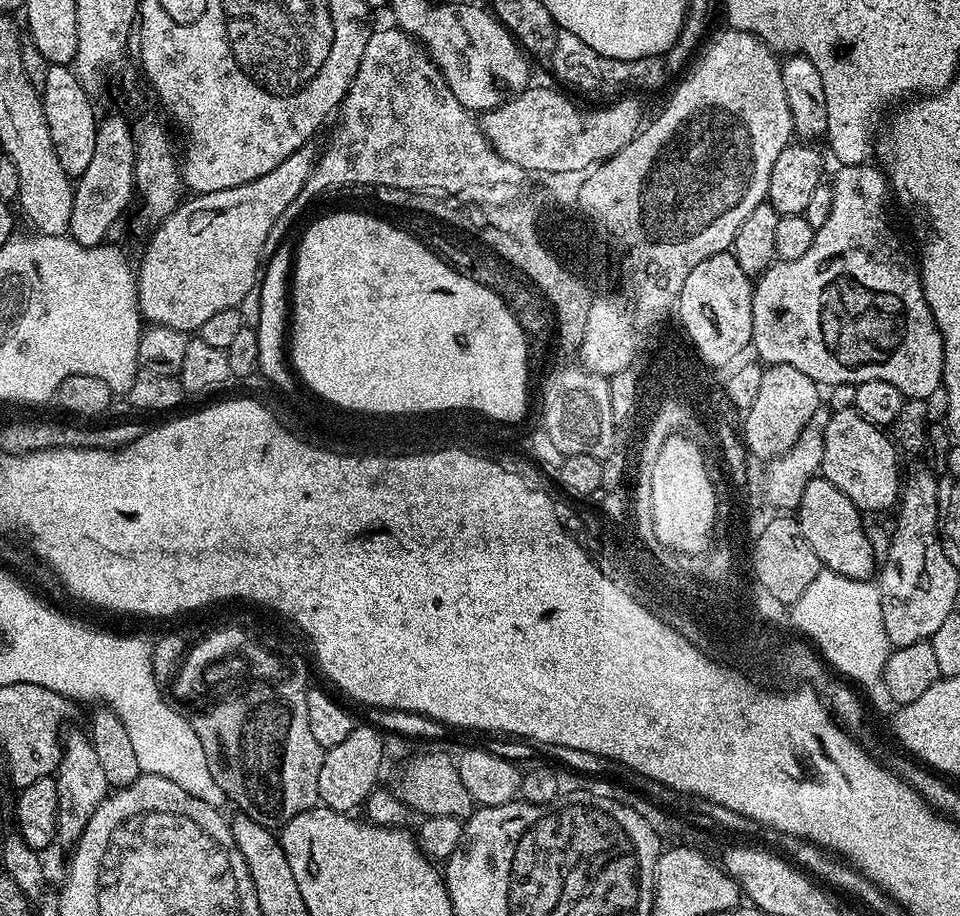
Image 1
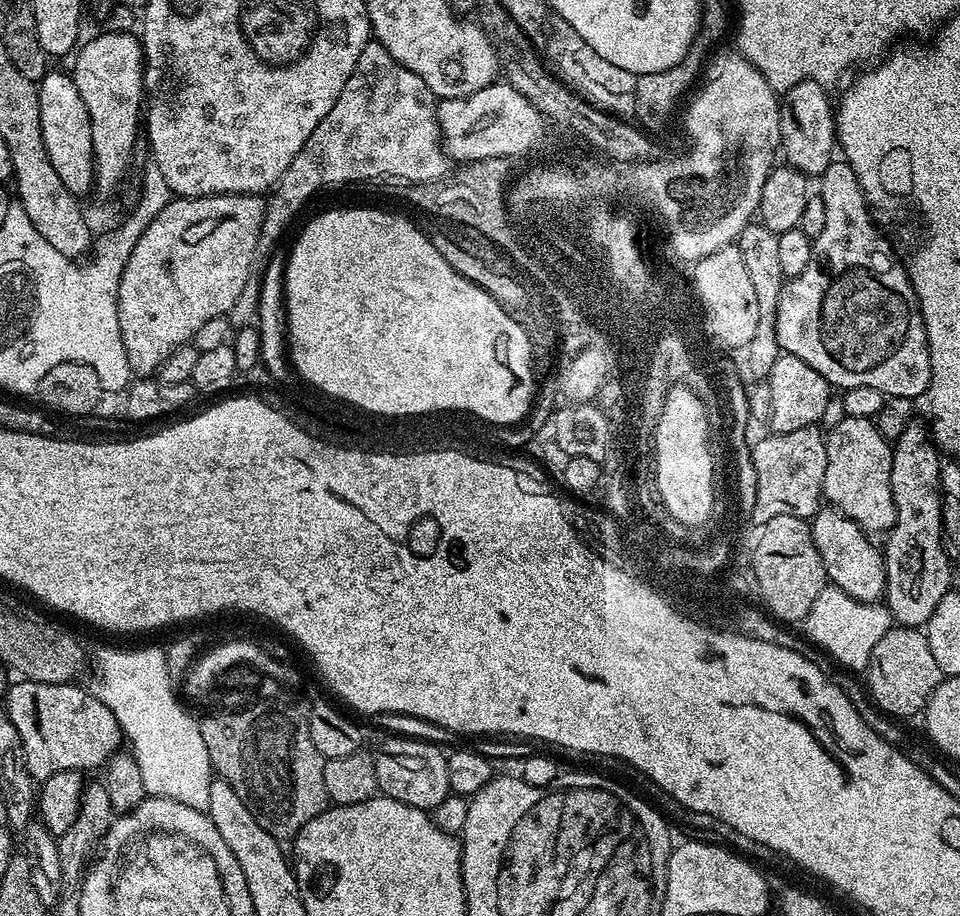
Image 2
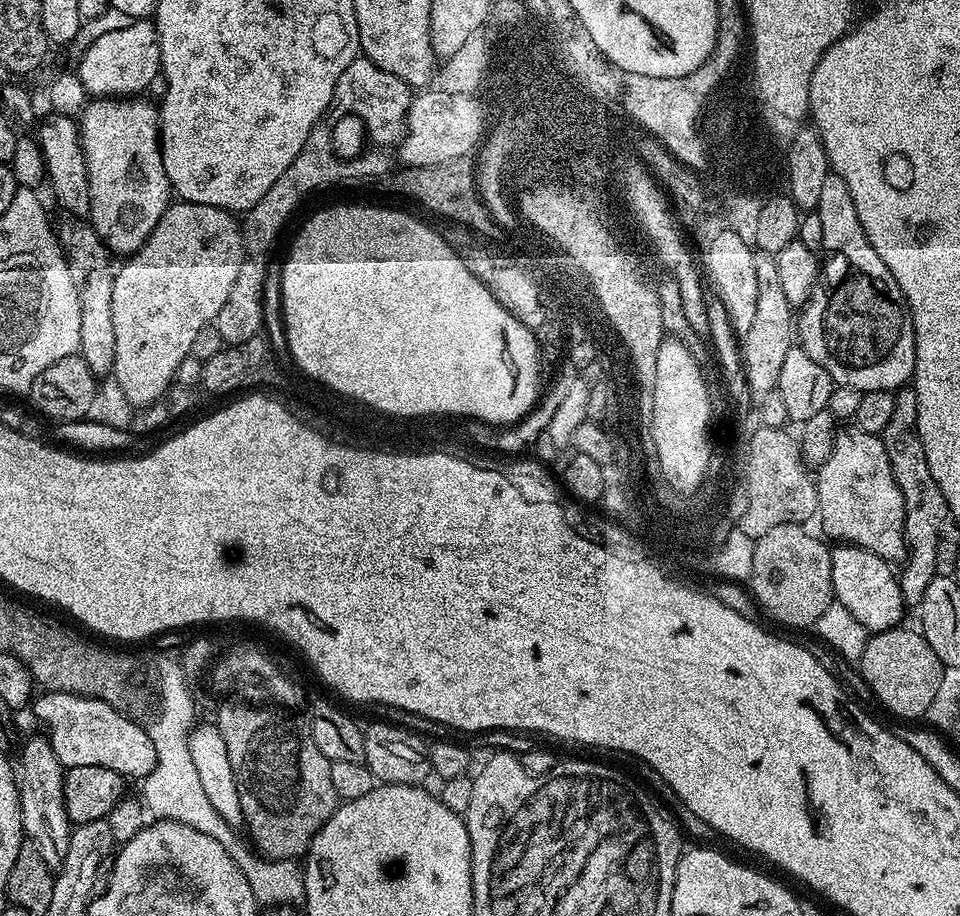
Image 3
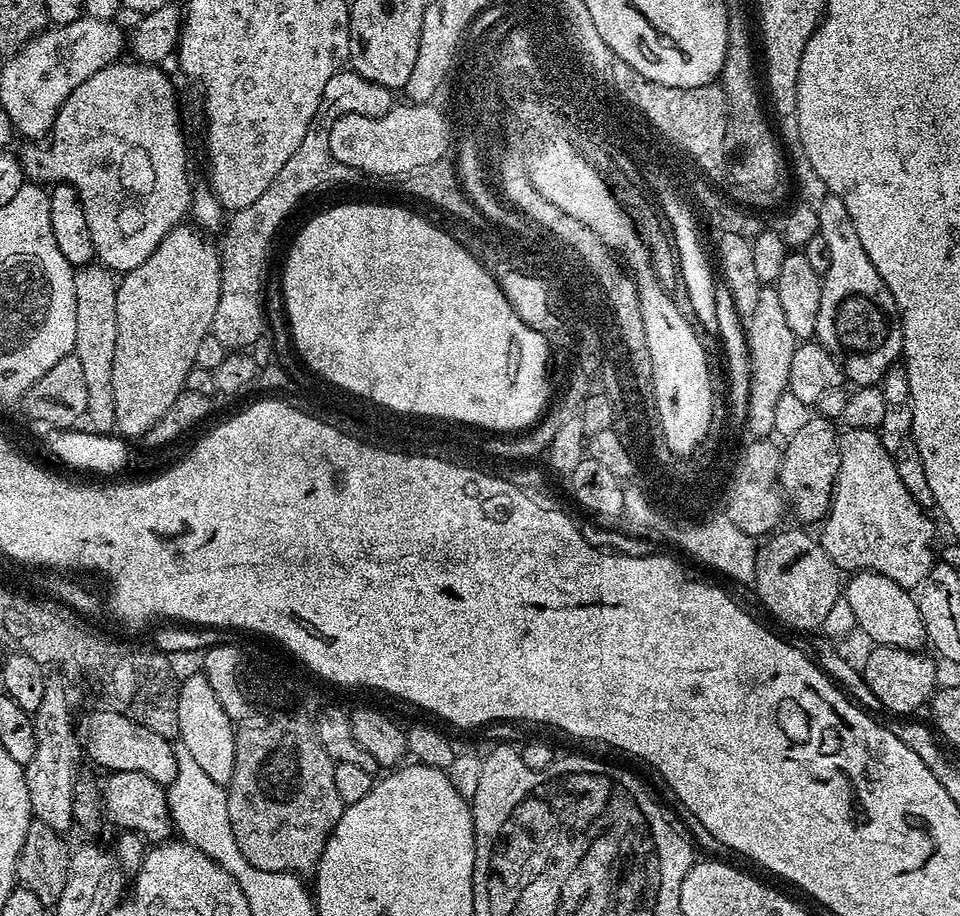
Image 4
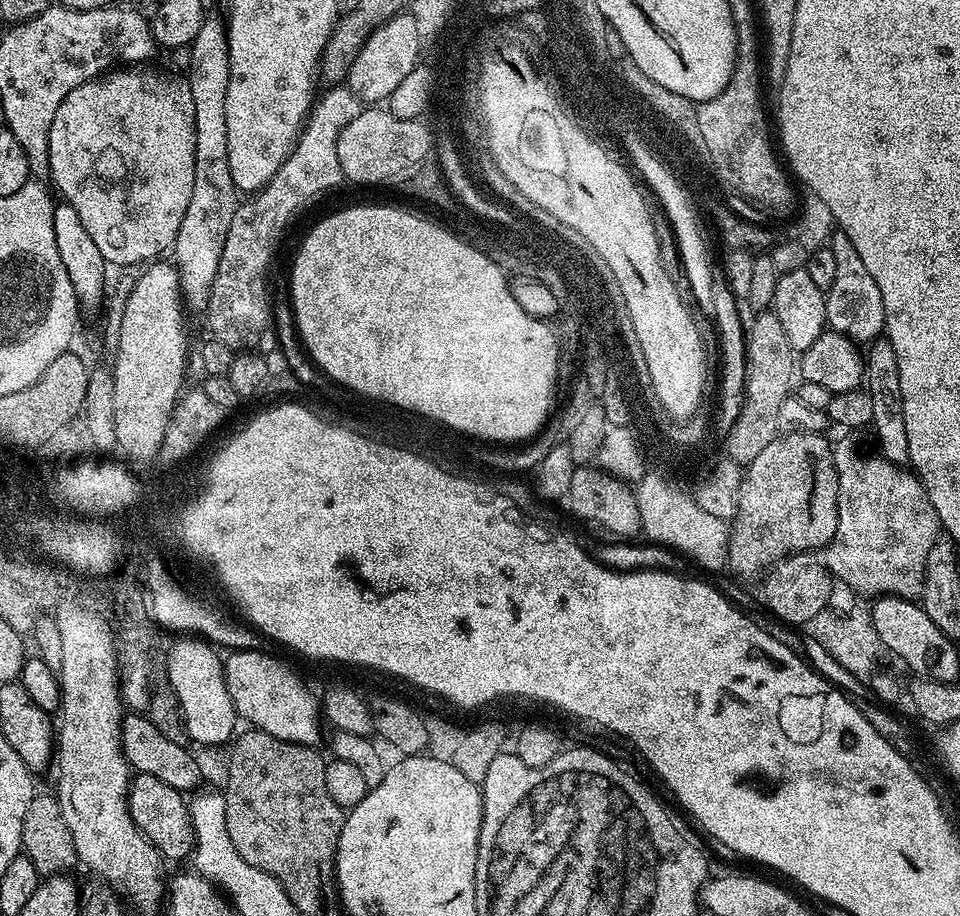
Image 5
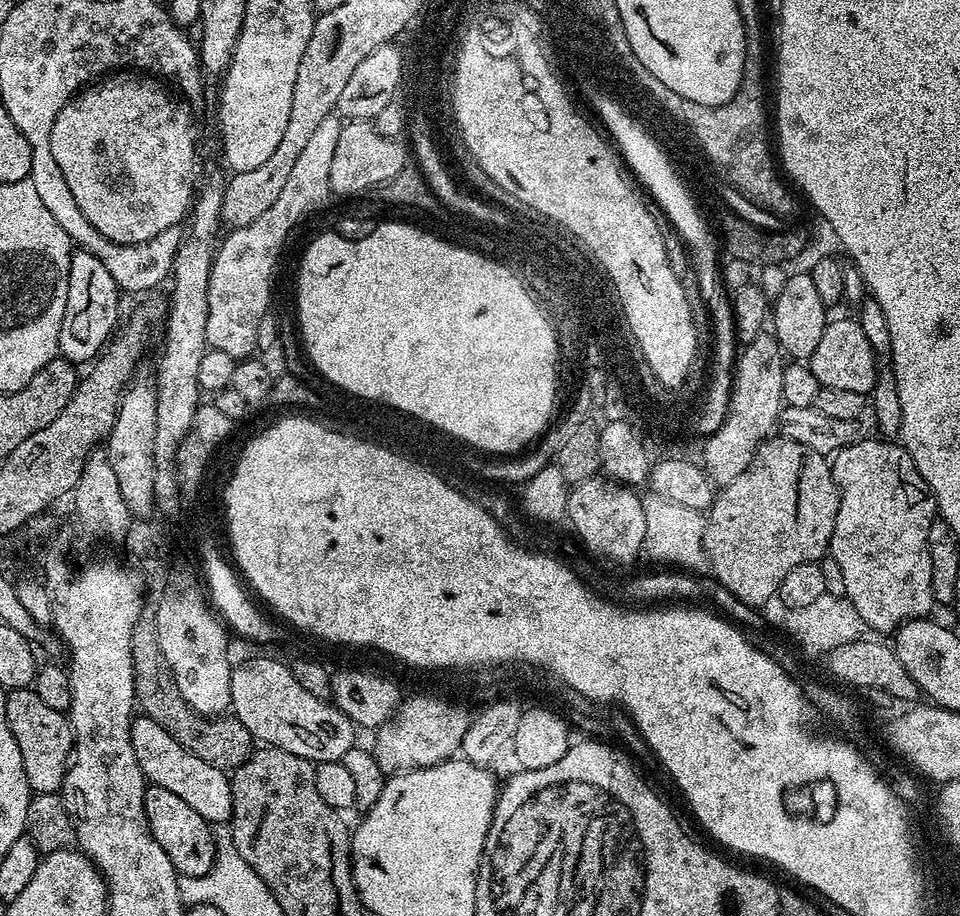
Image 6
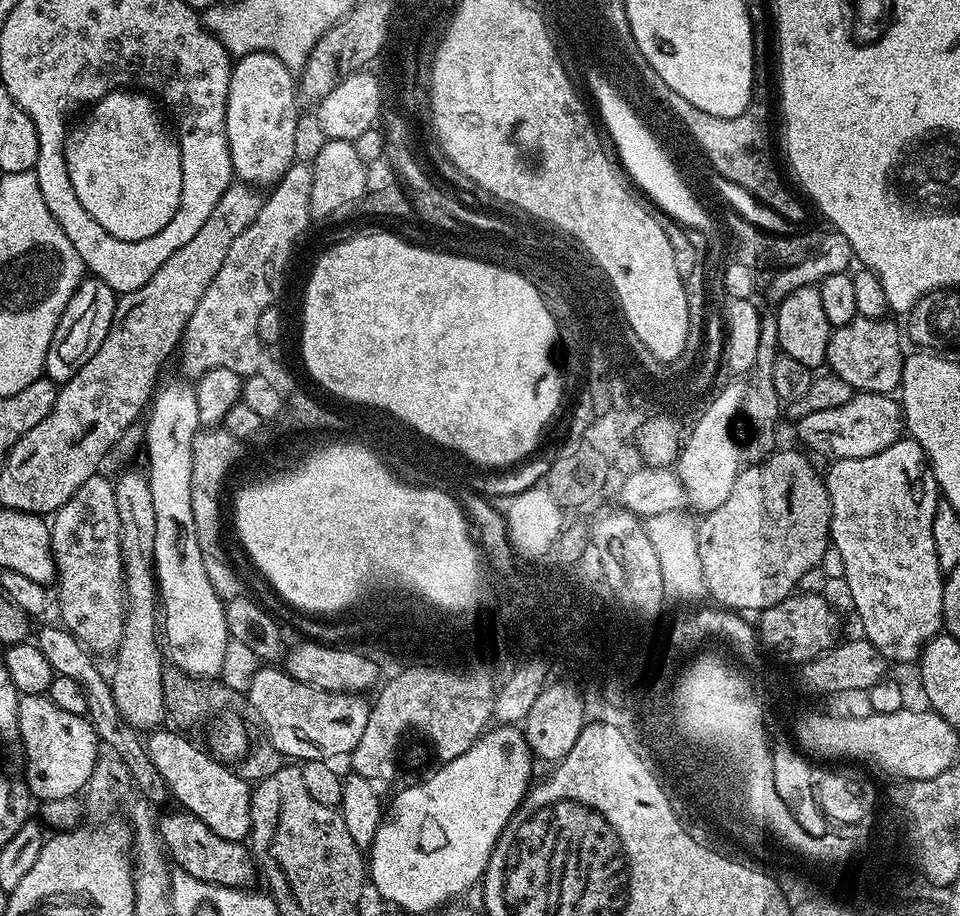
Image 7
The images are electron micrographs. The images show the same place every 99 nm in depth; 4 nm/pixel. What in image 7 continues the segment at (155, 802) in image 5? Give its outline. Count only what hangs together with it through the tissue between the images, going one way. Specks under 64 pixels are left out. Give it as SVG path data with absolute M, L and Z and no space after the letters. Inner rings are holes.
M175 811L159 817L158 833L163 851L179 871L192 876L201 884L246 889L255 885L252 883L258 880L258 869L247 843L218 838L218 834L214 834L214 830L210 830L210 826L206 826L194 814Z

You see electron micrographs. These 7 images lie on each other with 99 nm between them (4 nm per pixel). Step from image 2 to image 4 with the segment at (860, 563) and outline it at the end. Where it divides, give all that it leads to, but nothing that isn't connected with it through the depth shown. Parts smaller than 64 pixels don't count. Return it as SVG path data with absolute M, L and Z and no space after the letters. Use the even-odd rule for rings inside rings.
M854 572L843 585L842 598L850 602L850 610L854 610L857 629L870 634L873 645L909 650L925 647L922 614L918 614L915 595L909 589L898 586L898 582L877 572Z

